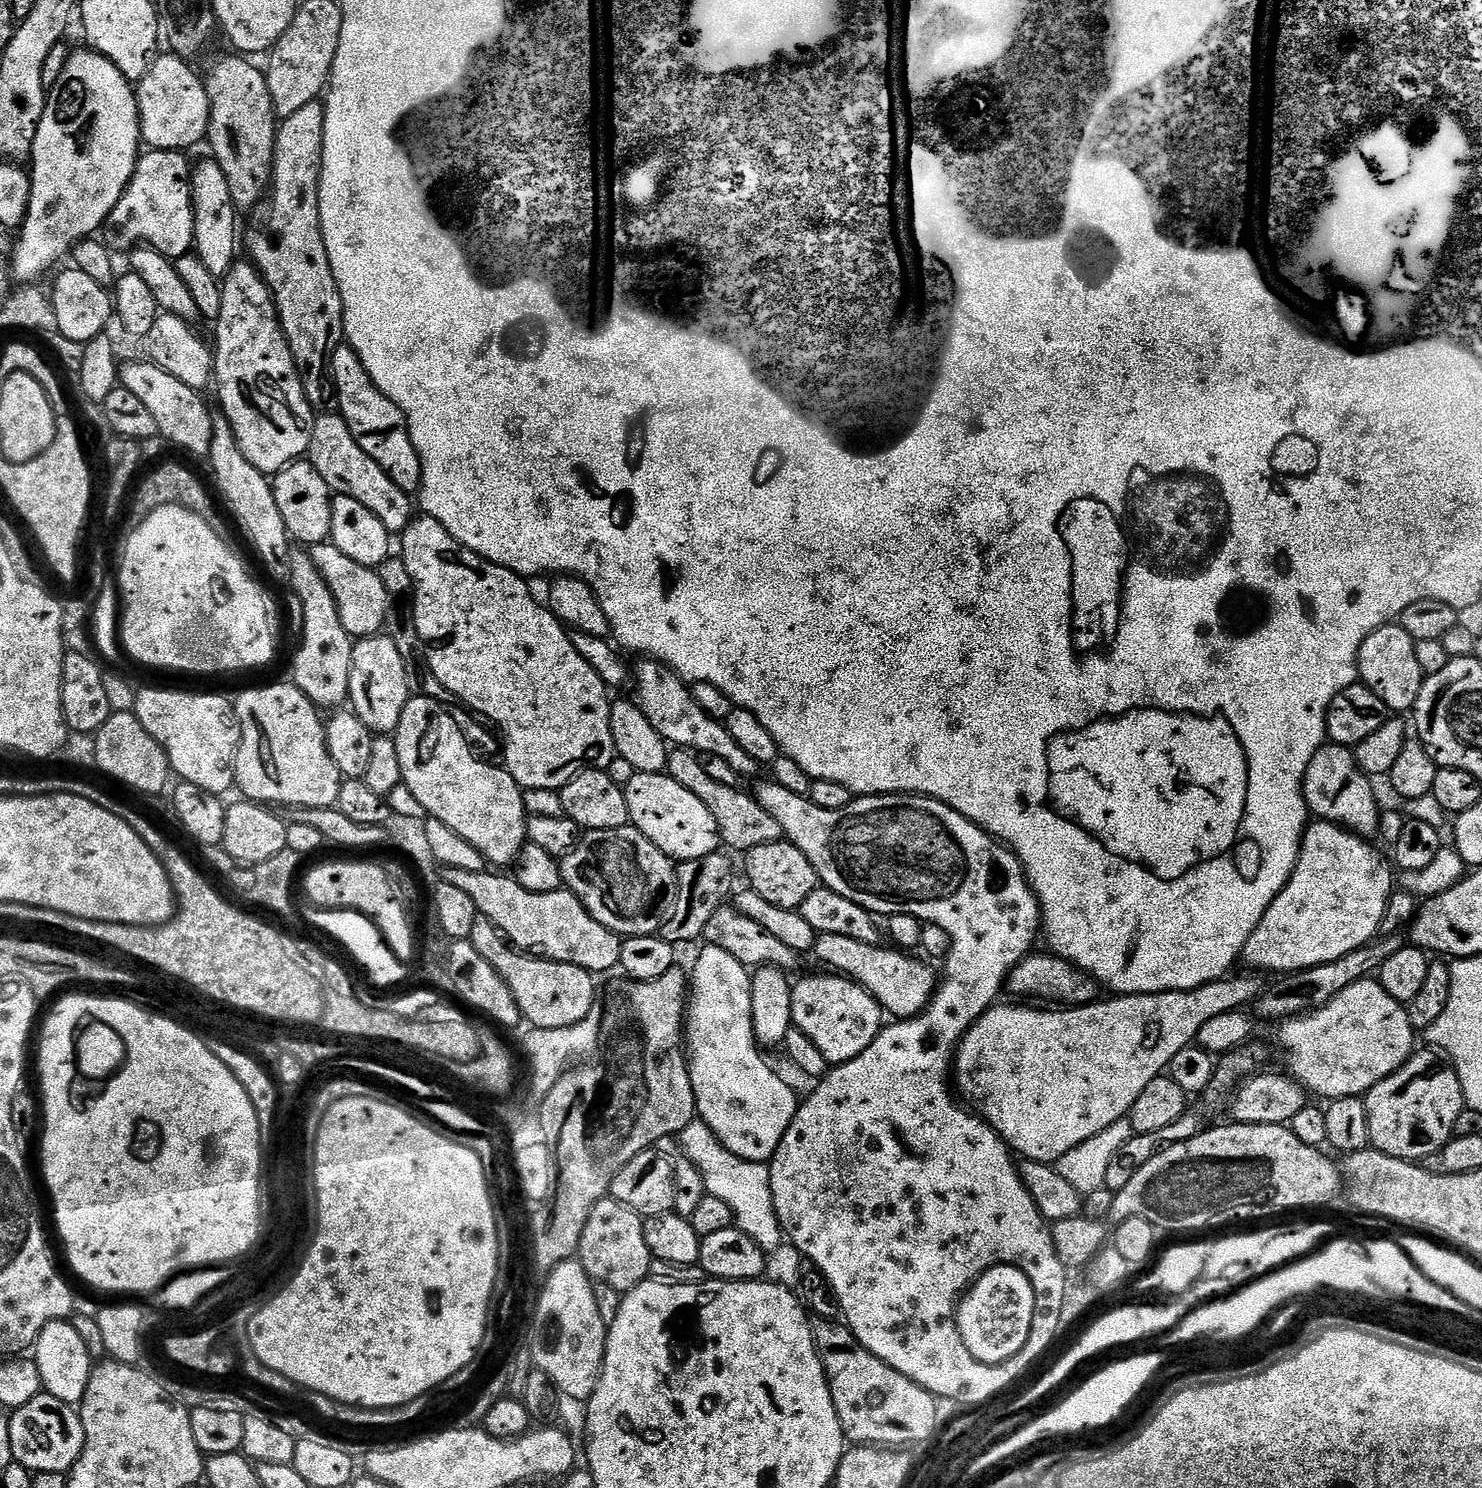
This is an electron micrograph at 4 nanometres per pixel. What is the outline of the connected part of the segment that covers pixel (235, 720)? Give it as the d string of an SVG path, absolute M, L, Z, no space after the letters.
M140 688L136 693L134 709L138 722L162 746L168 756L171 771L181 775L185 784L193 784L215 796L223 797L224 792L236 784L236 759L240 749L240 720L231 699L224 696L207 696L204 692L171 692L168 688Z

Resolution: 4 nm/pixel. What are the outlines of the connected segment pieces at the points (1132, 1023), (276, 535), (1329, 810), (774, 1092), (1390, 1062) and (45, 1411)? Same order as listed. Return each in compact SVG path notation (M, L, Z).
M1248 970L1245 973L1245 976L1233 975L1231 978L1215 980L1189 992L1159 992L1149 996L1117 995L1115 998L1108 998L1112 1000L1102 1001L1103 999L1101 999L1099 1002L1090 1004L1064 1006L1061 1007L1064 1008L1061 1012L1043 1012L1040 1008L1015 1008L1012 1004L1004 1003L993 1006L982 1014L982 1018L973 1022L970 1030L960 1040L960 1047L956 1049L954 1061L955 1087L962 1097L963 1103L989 1124L1017 1157L1055 1165L1056 1161L1062 1158L1062 1154L1070 1154L1070 1150L1082 1146L1082 1142L1094 1138L1114 1122L1125 1119L1129 1110L1134 1106L1134 1102L1138 1102L1138 1094L1142 1094L1142 1090L1146 1090L1146 1086L1150 1086L1150 1082L1154 1082L1154 1078L1165 1075L1174 1054L1178 1054L1178 1050L1189 1047L1199 1037L1202 1026L1206 1026L1206 1022L1210 1022L1210 1018L1218 1018L1218 1014L1247 1009L1247 1004L1248 1007L1255 1005L1257 998L1264 993L1265 977L1256 970Z
M220 414L213 419L210 450L206 457L207 463L212 463L212 476L216 479L216 488L228 507L227 515L236 519L238 527L244 531L246 539L252 543L258 559L264 563L264 568L276 580L288 580L288 562L290 559L290 537L278 510L278 503L272 493L273 481L264 473L259 472L242 454L238 442L234 438L234 430L229 426L228 419Z
M1325 742L1310 758L1304 775L1304 797L1309 813L1321 820L1340 824L1358 836L1372 838L1379 830L1382 811L1376 805L1371 779L1358 766L1355 751L1351 747Z
M709 943L703 947L696 956L696 965L690 968L690 995L686 1000L686 1055L690 1082L694 1086L696 1111L699 1119L710 1126L718 1142L722 1142L730 1154L746 1162L763 1164L771 1161L778 1150L796 1113L798 1095L764 1061L765 1053L756 1043L750 1006L752 972L744 968L738 958L726 954L726 950L718 950L718 946Z
M1376 978L1346 986L1326 1006L1279 1021L1277 1028L1280 1029L1276 1040L1288 1067L1287 1075L1302 1085L1305 1092L1321 1096L1316 1098L1324 1102L1347 1096L1363 1097L1413 1056L1412 1043L1418 1039L1410 1026L1407 1007L1390 998Z
M39 1394L15 1409L9 1419L10 1450L13 1461L29 1472L72 1471L84 1449L84 1427L73 1405L47 1394Z

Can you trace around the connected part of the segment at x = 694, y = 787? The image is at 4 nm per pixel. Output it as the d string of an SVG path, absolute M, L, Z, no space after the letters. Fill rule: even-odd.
M672 750L668 754L668 766L666 774L678 782L678 786L686 786L690 794L702 798L702 806L714 814L714 822L718 822L720 839L725 845L737 848L740 854L749 852L754 846L766 846L770 842L778 842L784 839L782 826L778 826L778 821L762 810L762 806L757 802L755 795L740 792L739 787L731 788L722 782L714 782L706 770L702 770L699 759L688 750Z

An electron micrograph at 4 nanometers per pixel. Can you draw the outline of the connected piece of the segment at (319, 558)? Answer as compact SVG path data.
M331 542L312 546L310 555L330 594L334 596L334 602L338 606L338 618L342 618L342 626L348 631L349 636L363 638L377 635L383 629L380 627L388 620L388 603L390 603L386 586L382 586L379 571L354 562L353 558L348 558Z

